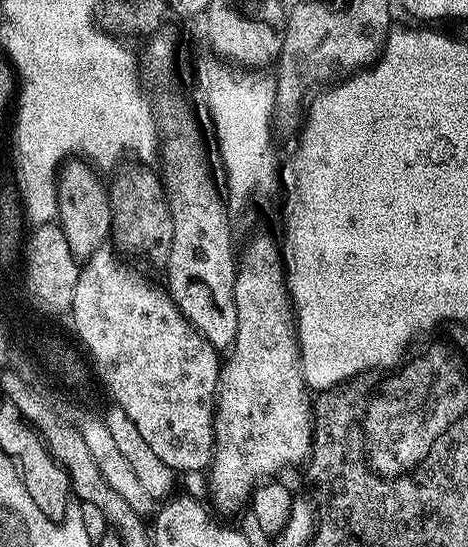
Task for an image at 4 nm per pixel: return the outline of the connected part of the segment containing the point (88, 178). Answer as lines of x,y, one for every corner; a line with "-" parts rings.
70,159
56,173
56,221
64,231
64,239
68,239
68,247
72,247
72,255
79,259
92,256
97,249
107,244
111,236
110,224
112,223
107,182
103,178
101,181
85,164
89,165
82,159

